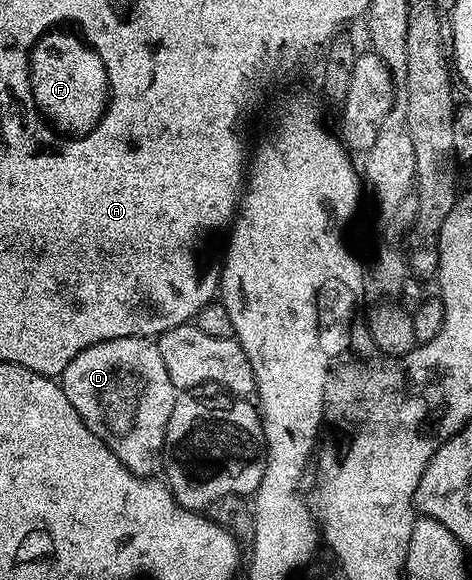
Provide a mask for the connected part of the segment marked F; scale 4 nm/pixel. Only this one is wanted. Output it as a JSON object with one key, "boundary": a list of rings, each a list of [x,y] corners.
{"boundary":[[[63,30],[45,33],[30,53],[30,98],[37,111],[58,132],[71,137],[85,136],[101,120],[108,105],[106,65],[78,34]]]}

